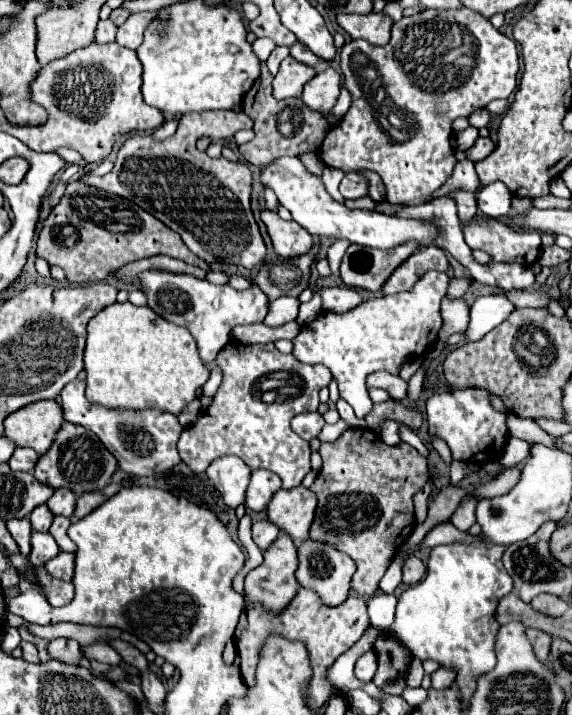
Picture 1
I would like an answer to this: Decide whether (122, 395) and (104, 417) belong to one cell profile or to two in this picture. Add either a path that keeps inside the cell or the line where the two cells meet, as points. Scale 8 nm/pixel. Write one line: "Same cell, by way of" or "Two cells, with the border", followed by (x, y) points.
Two cells, with the border (86, 380), (85, 395), (95, 404), (116, 409), (162, 408), (177, 417)

